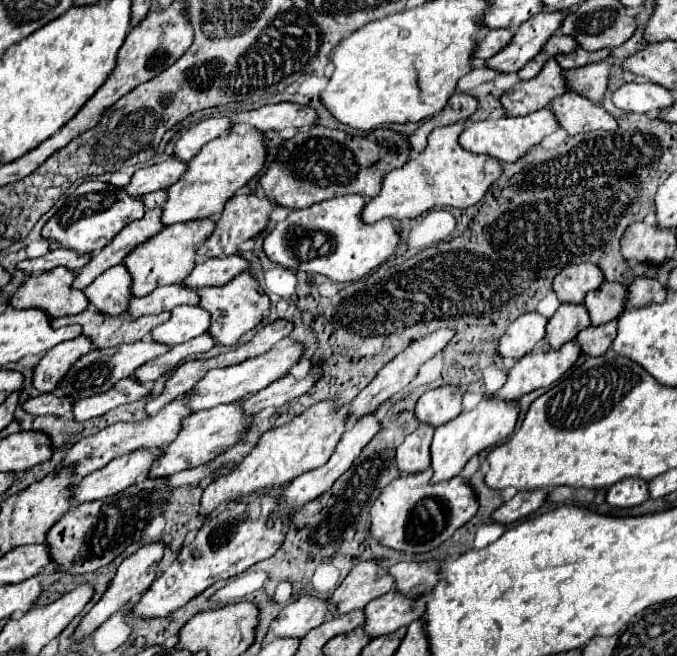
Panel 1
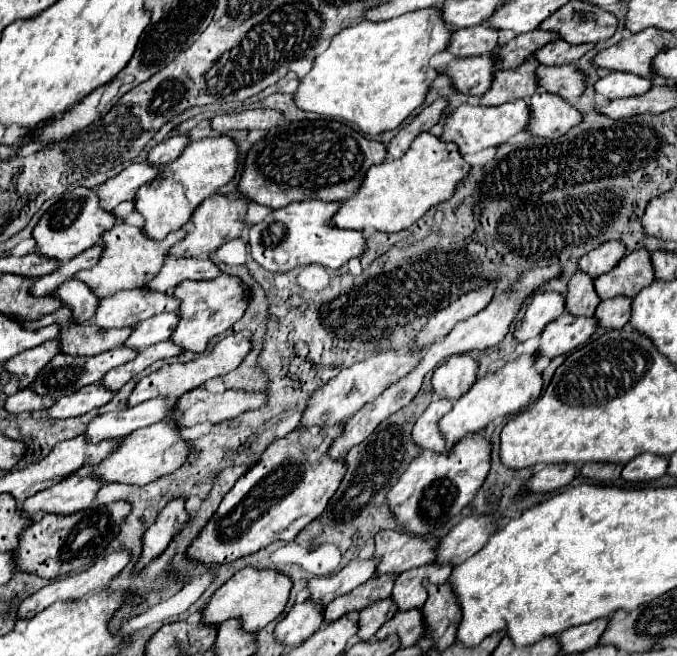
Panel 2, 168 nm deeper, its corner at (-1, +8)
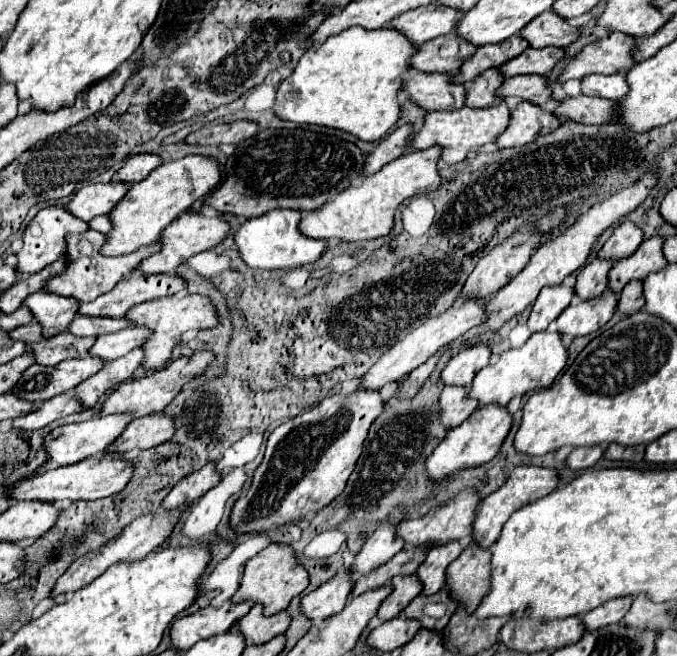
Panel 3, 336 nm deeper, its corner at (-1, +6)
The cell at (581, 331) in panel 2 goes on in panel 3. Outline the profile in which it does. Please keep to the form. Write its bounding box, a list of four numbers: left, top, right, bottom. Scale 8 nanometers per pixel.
[557,289,617,337]

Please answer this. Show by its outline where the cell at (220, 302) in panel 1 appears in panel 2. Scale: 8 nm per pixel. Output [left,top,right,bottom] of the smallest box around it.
[171,273,249,353]

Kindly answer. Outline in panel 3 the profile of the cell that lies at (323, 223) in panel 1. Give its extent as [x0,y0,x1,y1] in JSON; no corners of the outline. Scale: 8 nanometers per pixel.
[233,209,325,269]

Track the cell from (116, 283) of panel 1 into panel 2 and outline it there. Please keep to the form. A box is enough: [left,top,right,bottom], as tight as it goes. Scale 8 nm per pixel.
[55,279,101,323]

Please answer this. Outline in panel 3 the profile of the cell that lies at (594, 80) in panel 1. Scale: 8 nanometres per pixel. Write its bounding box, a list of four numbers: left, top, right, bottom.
[497,75,551,105]

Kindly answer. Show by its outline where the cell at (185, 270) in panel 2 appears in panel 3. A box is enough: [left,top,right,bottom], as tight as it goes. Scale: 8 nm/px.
[77,275,185,317]

